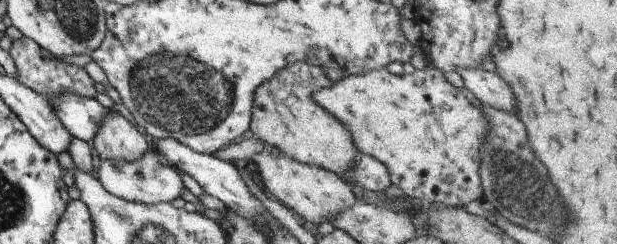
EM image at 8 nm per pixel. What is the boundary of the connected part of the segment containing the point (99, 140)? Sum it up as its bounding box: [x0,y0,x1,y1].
[90,108,148,162]

